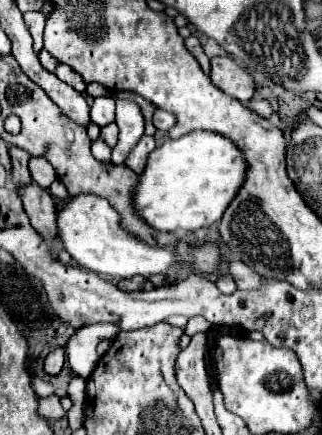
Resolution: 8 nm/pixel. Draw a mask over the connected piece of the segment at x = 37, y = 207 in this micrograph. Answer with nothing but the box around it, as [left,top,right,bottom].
[17,181,55,239]

